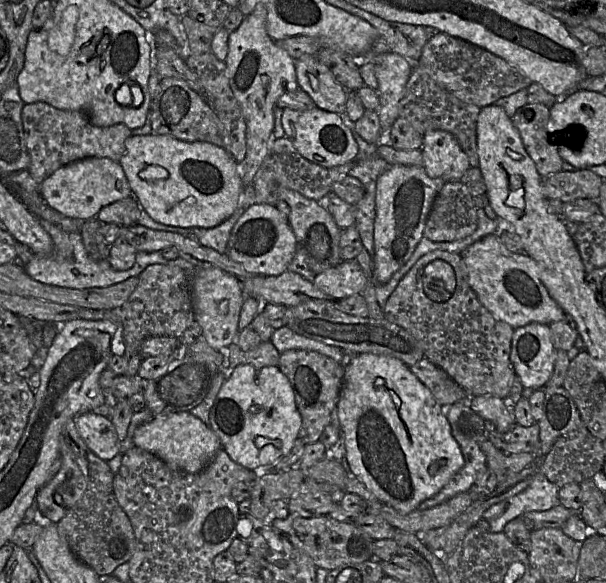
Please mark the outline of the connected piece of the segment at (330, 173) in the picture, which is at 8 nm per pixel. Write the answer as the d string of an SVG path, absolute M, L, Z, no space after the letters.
M287 137L273 138L266 157L253 179L255 203L276 206L280 190L291 189L306 198L326 205L329 194L333 194L332 187L334 183L347 176L355 164L356 158L340 166L325 168L305 159Z

